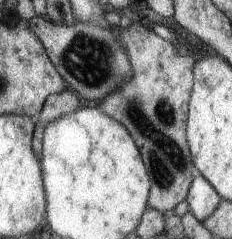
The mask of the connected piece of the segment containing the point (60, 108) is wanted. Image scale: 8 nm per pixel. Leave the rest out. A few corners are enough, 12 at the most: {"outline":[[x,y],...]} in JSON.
{"outline":[[70,89],[49,95],[34,119],[31,148],[39,161],[44,128],[79,107]]}

